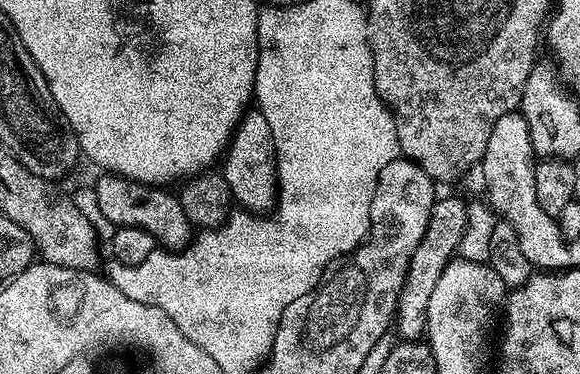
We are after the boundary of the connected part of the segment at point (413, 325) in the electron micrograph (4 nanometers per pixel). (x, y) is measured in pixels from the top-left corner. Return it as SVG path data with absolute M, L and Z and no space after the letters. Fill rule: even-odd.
M437 197L430 220L426 224L426 232L414 248L414 256L410 256L408 271L404 277L404 284L400 289L399 303L396 306L394 330L406 342L418 342L425 337L428 329L428 309L430 296L438 285L438 276L446 268L446 264L457 257L460 245L464 242L464 233L468 230L468 206L460 198Z

